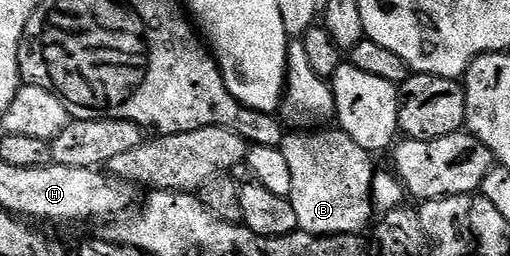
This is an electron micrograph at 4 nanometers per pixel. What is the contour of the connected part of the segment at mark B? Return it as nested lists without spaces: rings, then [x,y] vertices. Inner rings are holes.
[[[340,129],[294,131],[283,136],[281,148],[291,172],[292,189],[288,198],[296,212],[299,230],[323,237],[363,234],[362,231],[372,215],[374,216],[372,192],[376,167],[372,163],[371,152],[362,149],[356,141],[352,141],[352,137],[348,137]]]

